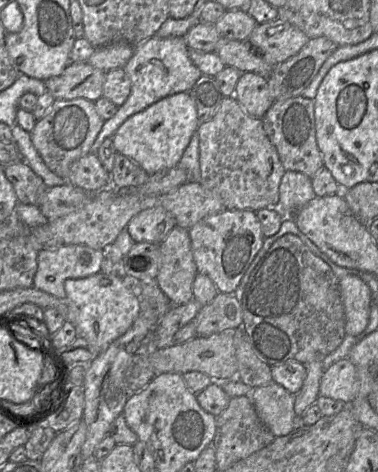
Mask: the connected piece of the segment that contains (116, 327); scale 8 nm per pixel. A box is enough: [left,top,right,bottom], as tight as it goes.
[64,272,140,354]

